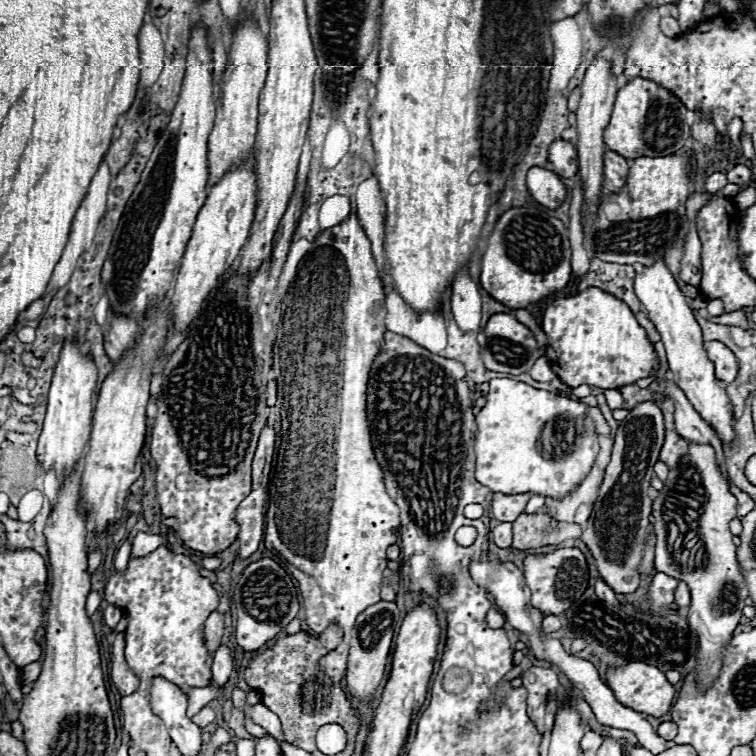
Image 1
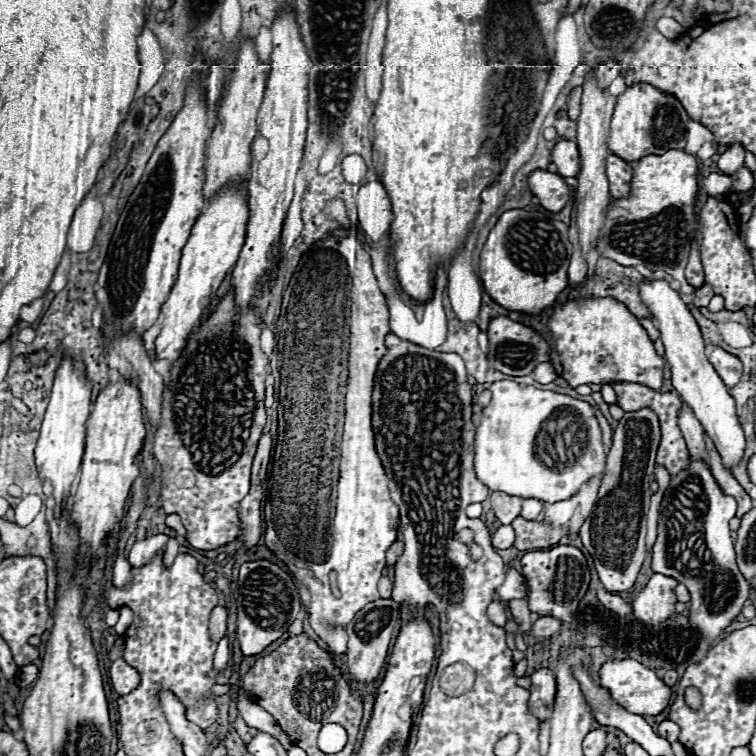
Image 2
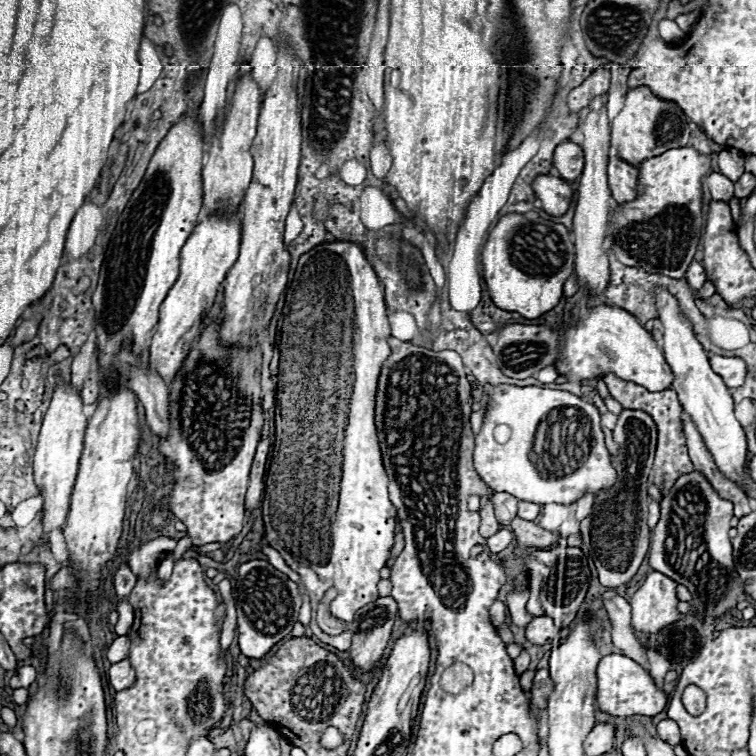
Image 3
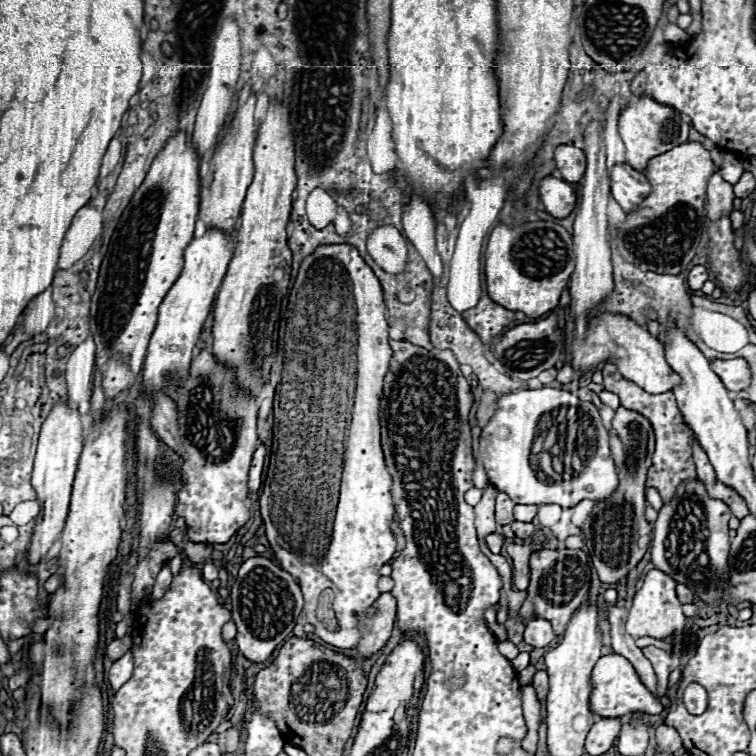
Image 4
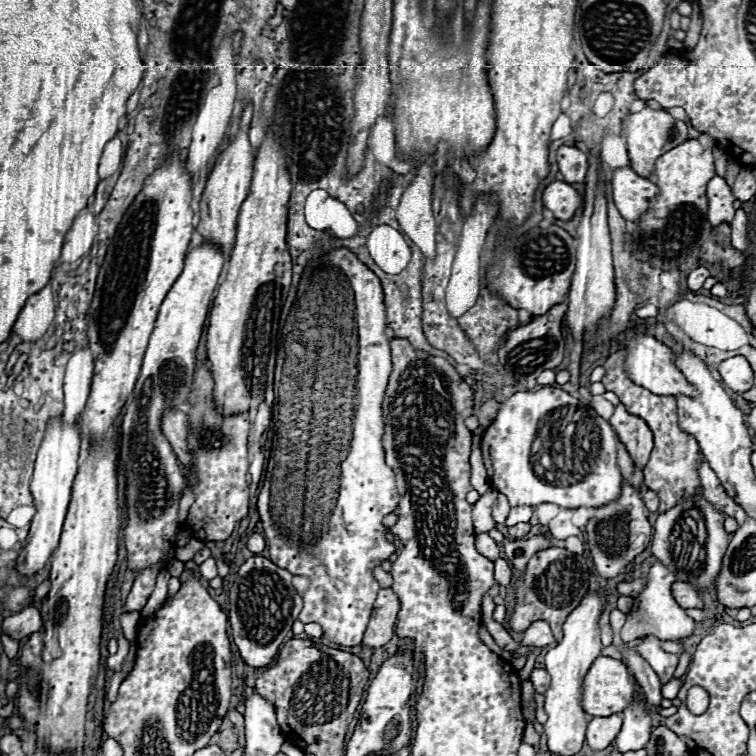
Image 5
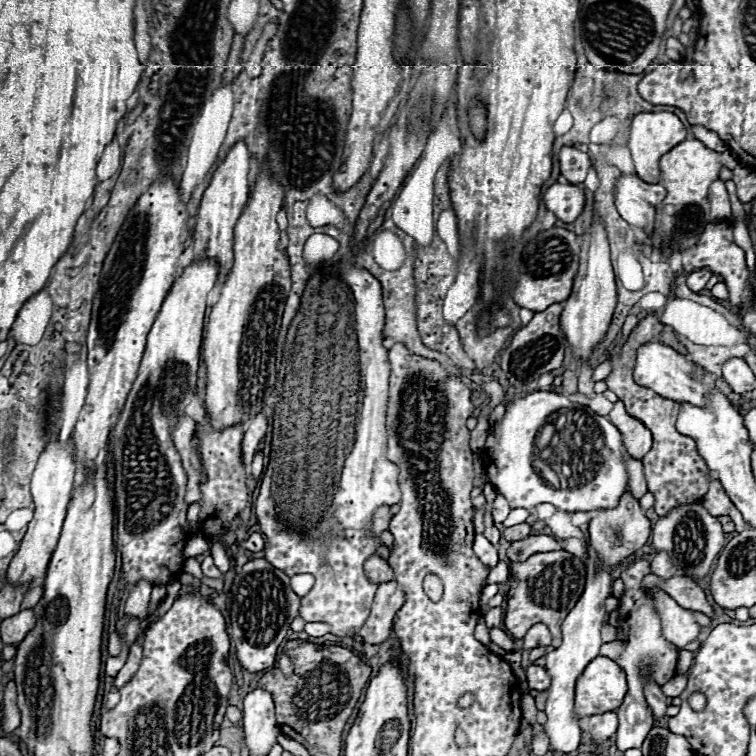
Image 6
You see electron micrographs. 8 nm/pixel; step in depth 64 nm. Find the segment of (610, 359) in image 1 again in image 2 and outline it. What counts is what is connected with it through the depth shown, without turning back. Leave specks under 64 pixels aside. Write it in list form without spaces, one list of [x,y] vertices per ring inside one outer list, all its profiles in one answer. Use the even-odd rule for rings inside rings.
[[[580,298],[552,306],[546,328],[552,336],[550,364],[572,388],[582,384],[614,384],[638,382],[648,388],[662,388],[670,380],[668,364],[656,354],[654,342],[640,326],[638,318],[618,300],[606,298]]]

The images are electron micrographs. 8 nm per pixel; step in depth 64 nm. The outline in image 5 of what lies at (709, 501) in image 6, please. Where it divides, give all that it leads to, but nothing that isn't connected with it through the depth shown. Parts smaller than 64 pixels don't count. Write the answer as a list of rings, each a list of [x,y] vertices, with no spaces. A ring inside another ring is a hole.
[[[706,460],[700,462],[698,474],[700,474],[700,482],[702,482],[702,488],[704,488],[706,500],[710,500],[714,506],[722,508],[722,512],[726,512],[728,516],[734,516],[734,518],[738,520],[738,524],[742,524],[742,520],[746,520],[746,512],[744,512],[742,506],[736,504],[734,498],[728,496],[728,492],[720,486],[716,474],[712,472],[712,468],[708,466]]]

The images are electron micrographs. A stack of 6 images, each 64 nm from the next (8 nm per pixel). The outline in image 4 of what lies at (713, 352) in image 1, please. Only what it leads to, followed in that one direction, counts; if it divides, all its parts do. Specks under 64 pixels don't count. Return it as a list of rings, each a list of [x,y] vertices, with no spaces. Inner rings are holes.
[[[730,358],[730,360],[712,360],[712,370],[722,378],[724,386],[728,390],[742,390],[746,384],[750,384],[750,368],[746,360],[742,358]]]

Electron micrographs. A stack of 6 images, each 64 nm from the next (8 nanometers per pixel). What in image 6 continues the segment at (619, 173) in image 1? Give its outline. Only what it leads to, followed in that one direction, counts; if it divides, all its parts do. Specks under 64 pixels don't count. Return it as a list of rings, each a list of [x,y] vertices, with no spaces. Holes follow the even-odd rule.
[[[620,174],[616,180],[616,208],[620,216],[628,224],[638,226],[646,232],[652,228],[662,196],[666,196],[666,188],[660,184],[648,184],[638,176]]]

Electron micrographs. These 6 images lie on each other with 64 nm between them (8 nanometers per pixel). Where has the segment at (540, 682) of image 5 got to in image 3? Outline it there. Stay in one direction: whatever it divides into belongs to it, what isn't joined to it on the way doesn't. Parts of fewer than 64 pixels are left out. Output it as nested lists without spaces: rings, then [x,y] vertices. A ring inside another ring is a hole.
[[[536,670],[536,676],[534,676],[534,684],[532,684],[532,706],[536,706],[538,710],[546,710],[546,702],[548,702],[548,696],[552,694],[554,690],[554,682],[550,680],[550,674],[548,670]]]

